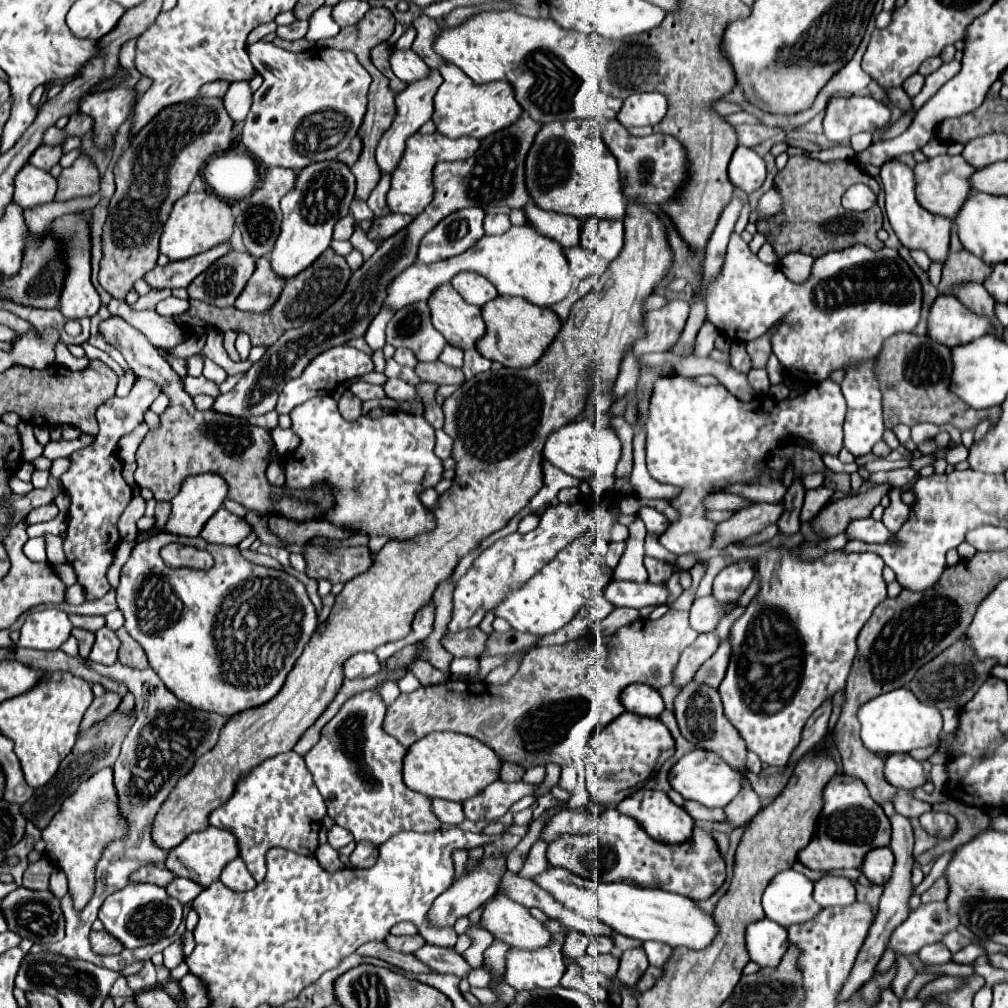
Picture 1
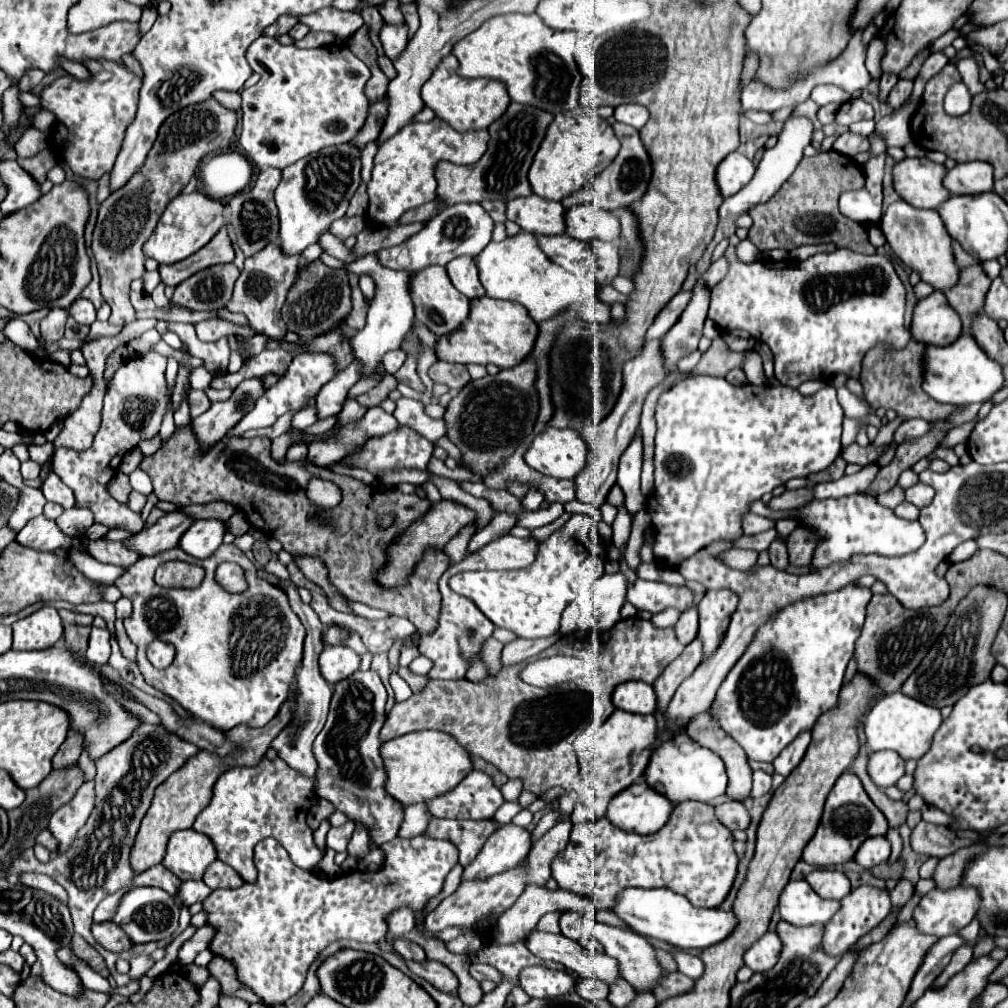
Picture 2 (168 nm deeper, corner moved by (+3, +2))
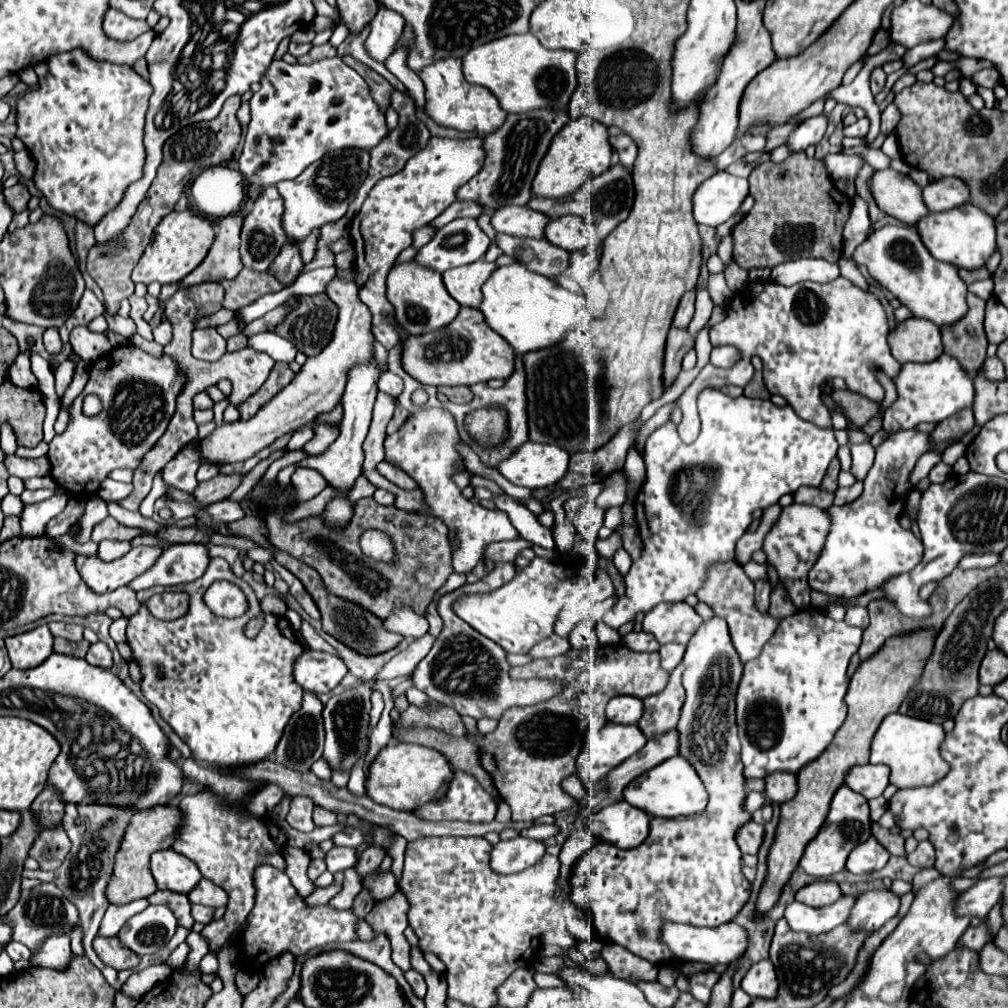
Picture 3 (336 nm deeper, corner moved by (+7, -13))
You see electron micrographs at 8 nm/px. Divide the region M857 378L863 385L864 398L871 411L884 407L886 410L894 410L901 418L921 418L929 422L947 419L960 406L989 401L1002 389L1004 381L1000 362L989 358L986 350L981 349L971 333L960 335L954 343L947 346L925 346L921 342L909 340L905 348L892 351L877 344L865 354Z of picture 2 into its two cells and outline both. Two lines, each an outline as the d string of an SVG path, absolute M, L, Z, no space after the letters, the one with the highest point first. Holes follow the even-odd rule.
M971 333L960 335L951 345L926 346L924 350L922 389L938 403L963 406L989 401L1002 389L1003 381L1000 362L989 358Z
M909 340L909 344L898 351L888 350L882 344L877 344L865 354L857 378L863 385L864 398L871 411L884 407L886 410L894 410L901 418L921 418L931 422L947 419L960 409L960 406L938 403L936 398L931 398L922 389L925 348L925 344Z

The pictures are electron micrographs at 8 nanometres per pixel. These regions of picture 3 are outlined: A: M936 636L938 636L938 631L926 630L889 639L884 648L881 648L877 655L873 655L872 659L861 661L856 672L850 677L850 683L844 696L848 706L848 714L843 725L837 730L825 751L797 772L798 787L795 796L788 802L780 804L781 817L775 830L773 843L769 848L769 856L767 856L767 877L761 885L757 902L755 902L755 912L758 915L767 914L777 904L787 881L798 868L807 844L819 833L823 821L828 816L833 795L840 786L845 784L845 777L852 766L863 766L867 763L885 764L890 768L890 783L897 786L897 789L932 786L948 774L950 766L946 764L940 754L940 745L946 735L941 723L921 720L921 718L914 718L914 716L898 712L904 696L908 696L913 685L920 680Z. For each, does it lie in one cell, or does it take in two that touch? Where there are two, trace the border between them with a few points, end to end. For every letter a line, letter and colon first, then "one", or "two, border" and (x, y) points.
A: two, border (897, 711), (889, 713), (880, 722), (872, 735), (869, 744), (870, 762)

